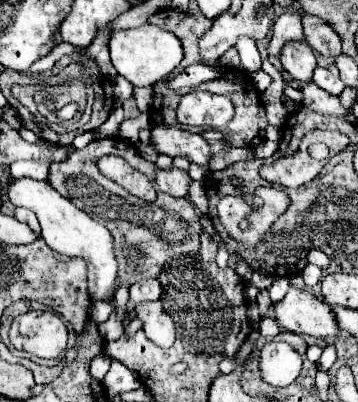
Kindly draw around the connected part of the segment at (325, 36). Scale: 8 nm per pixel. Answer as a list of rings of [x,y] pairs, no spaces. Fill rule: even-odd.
[[[302,16],[302,26],[304,26],[304,36],[306,42],[322,56],[334,58],[340,54],[342,40],[336,34],[336,30],[324,22],[320,16]]]

